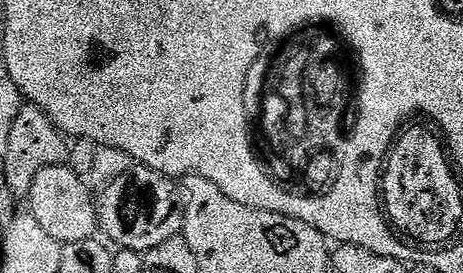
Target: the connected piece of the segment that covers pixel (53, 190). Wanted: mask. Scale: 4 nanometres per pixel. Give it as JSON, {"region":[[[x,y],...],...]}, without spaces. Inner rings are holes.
{"region":[[[68,164],[42,167],[39,175],[35,175],[35,183],[27,198],[28,208],[40,226],[62,246],[90,240],[98,232],[97,202],[85,184],[86,178],[80,177]]]}

